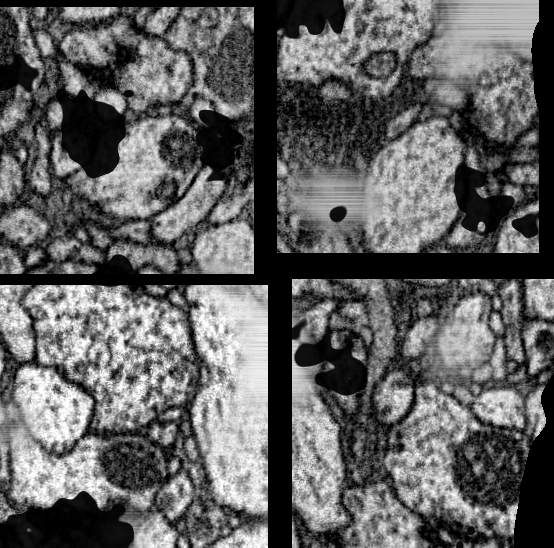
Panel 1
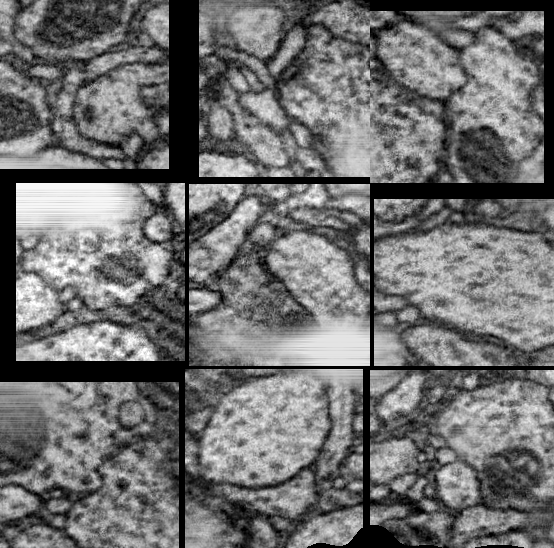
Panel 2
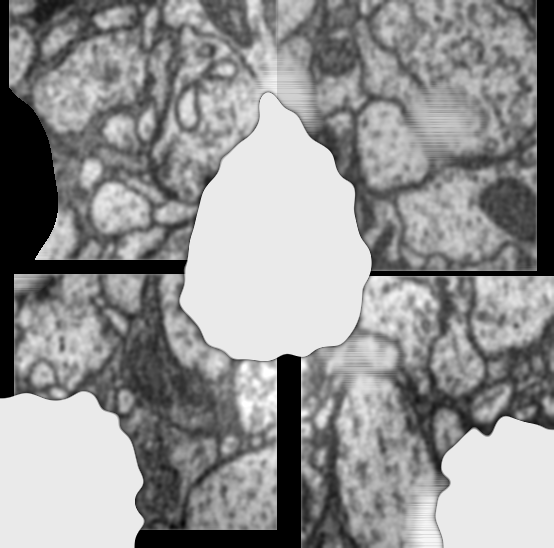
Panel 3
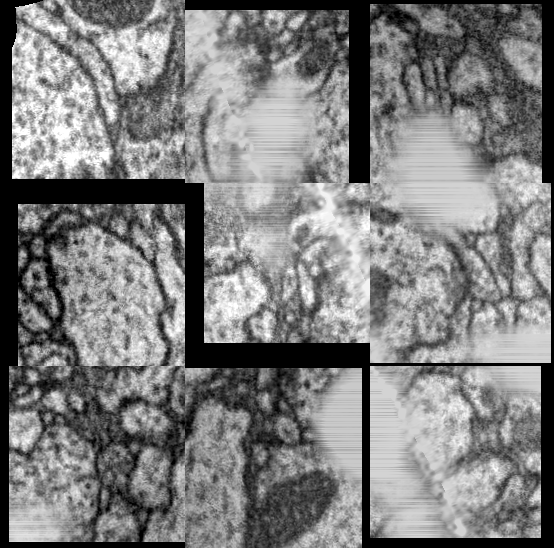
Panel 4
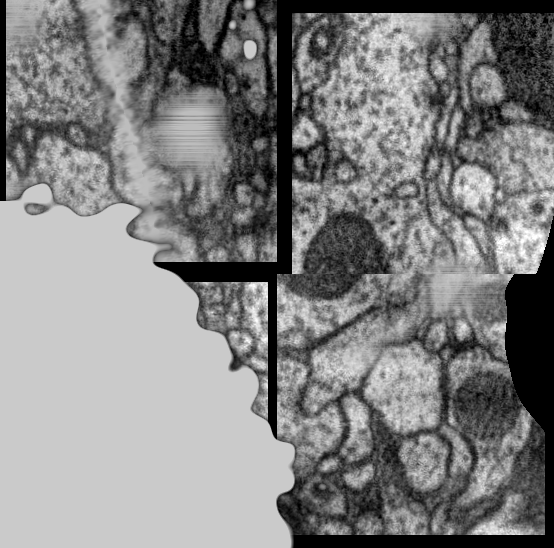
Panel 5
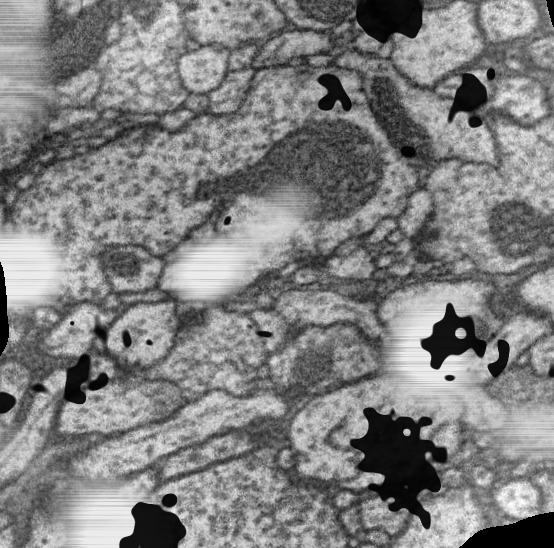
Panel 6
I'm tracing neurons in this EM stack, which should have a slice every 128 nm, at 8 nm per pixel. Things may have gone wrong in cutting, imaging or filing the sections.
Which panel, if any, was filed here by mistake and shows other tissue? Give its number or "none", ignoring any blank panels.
none

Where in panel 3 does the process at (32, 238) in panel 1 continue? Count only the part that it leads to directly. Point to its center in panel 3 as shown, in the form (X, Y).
(115, 210)

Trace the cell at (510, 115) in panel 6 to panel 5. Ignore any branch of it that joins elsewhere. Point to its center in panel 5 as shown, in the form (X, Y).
(331, 465)

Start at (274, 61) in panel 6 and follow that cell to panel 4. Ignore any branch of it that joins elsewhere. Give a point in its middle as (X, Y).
(488, 325)

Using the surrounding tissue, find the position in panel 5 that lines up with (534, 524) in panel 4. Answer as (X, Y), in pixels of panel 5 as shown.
(487, 493)

